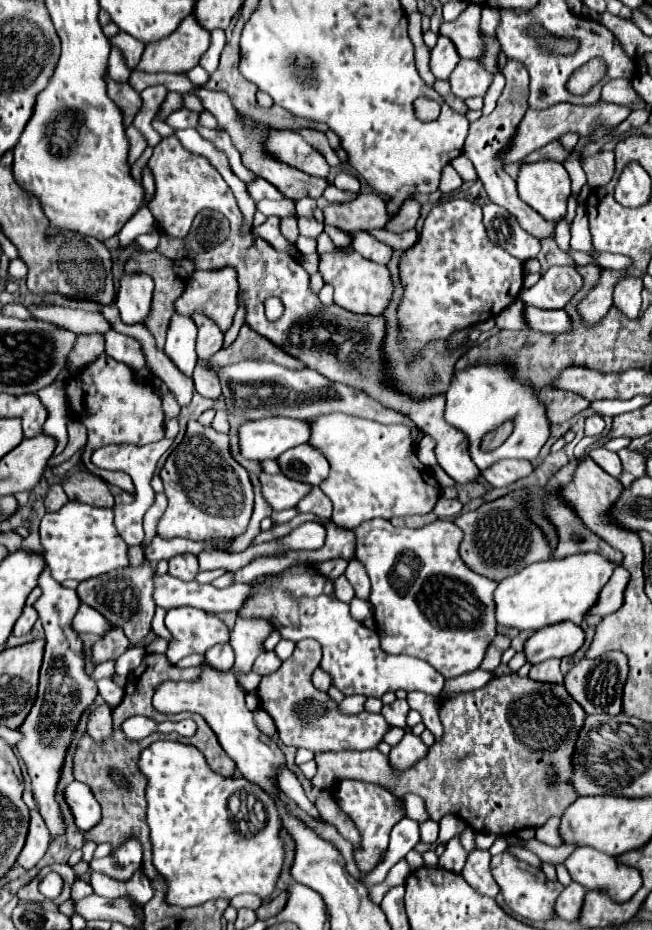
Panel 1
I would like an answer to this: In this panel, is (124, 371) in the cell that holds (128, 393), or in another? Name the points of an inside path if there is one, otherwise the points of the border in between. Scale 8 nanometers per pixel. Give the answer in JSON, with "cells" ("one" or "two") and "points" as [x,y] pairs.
{"cells":"one","points":[[124,382]]}

